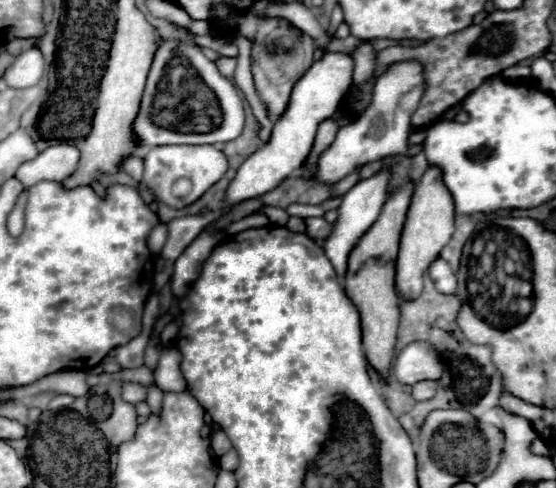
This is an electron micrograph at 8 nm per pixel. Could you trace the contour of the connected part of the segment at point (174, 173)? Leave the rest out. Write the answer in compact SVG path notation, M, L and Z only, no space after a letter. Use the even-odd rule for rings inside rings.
M164 145L164 147L154 147L148 151L144 157L144 179L146 187L166 205L170 207L186 207L194 203L198 197L202 197L216 181L222 179L222 175L228 171L228 159L222 153L220 147L216 145ZM176 179L190 179L192 181L192 191L186 197L174 197L172 195L172 185Z

